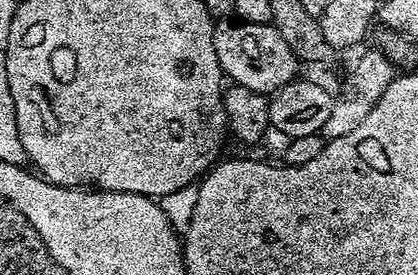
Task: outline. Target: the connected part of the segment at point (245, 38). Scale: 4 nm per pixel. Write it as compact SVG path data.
M218 20L214 24L214 43L216 44L216 56L222 65L222 73L231 83L252 88L264 95L271 95L284 84L295 81L299 77L298 66L300 60L288 48L284 36L272 24L252 24L241 20Z

